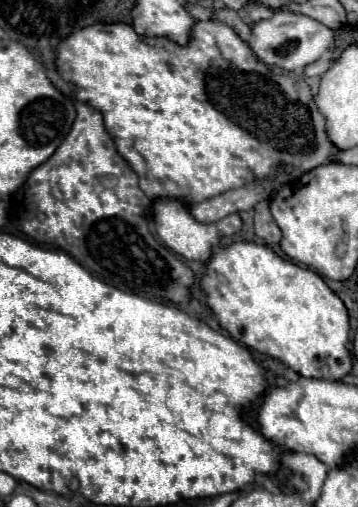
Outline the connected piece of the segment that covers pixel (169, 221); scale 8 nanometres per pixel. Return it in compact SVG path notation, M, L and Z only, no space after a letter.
M160 198L152 204L154 210L154 224L156 224L156 232L162 238L162 242L174 250L176 254L188 258L188 260L198 260L198 262L206 262L212 254L212 248L218 244L220 236L230 236L234 232L240 230L242 220L238 214L230 214L214 224L200 224L196 222L190 212L188 206L182 200L168 200L168 198Z

